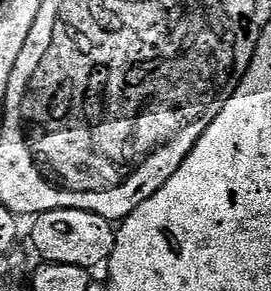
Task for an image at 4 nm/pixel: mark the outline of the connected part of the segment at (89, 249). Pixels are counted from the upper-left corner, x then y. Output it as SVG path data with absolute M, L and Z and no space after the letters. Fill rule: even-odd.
M49 210L47 214L37 215L33 222L30 238L34 241L34 250L42 257L43 263L55 262L87 268L95 268L101 262L102 265L109 263L116 233L111 219L102 218L87 210Z

